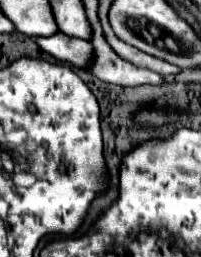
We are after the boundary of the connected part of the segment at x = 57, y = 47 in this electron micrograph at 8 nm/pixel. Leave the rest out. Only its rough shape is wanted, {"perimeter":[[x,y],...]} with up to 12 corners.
{"perimeter":[[57,32],[37,44],[77,68],[93,64],[91,42]]}

